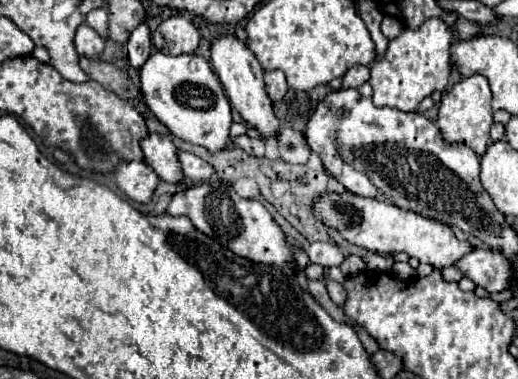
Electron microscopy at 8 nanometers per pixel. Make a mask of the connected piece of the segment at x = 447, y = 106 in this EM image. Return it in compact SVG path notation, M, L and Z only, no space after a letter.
M469 76L461 78L457 84L453 84L439 104L439 118L437 126L447 142L461 142L469 146L477 156L483 156L489 144L489 128L493 124L493 110L491 110L491 88L485 76Z

